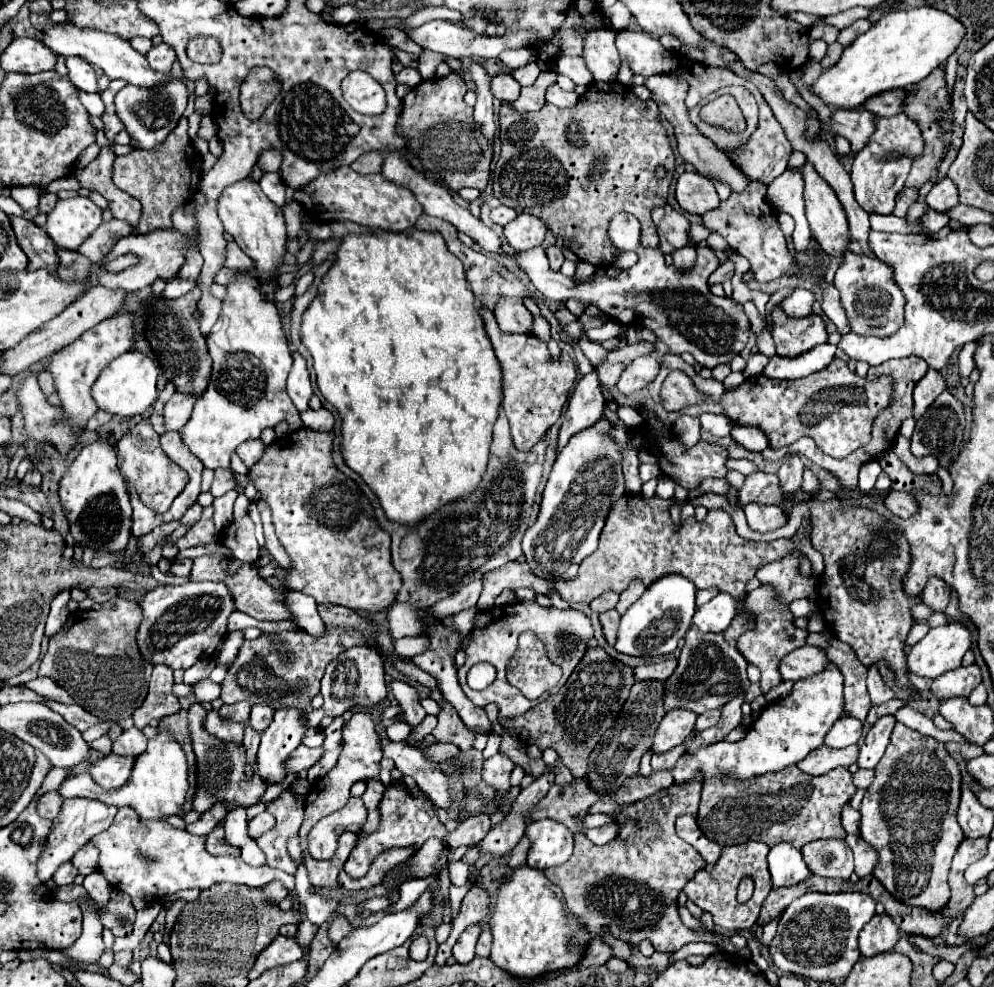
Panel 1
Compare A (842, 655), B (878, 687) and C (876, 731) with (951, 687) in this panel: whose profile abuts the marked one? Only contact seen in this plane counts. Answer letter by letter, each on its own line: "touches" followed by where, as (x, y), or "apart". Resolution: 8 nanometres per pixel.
A: apart
B: apart
C: apart

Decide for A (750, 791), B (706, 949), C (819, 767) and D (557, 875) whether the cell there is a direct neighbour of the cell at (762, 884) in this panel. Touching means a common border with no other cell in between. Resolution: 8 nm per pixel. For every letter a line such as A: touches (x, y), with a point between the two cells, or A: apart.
A: touches (748, 841)
B: apart
C: apart
D: touches (692, 878)

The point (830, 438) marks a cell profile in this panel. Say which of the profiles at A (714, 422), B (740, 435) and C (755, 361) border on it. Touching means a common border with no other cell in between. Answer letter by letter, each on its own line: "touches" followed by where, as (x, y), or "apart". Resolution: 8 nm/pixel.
A: touches (727, 418)
B: touches (755, 427)
C: touches (754, 375)

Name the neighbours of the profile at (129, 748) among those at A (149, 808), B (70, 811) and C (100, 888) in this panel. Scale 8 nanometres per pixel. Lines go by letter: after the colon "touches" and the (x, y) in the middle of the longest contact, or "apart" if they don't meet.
A: touches (145, 749)
B: apart
C: apart

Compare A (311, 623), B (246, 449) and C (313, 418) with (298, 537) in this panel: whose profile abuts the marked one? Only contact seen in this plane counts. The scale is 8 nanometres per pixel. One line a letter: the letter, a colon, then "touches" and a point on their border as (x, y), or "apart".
A: touches (303, 593)
B: touches (260, 458)
C: touches (317, 431)

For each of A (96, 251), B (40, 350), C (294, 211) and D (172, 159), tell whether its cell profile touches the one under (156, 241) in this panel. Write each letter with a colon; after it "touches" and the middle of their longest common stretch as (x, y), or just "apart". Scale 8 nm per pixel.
A: touches (114, 245)
B: touches (113, 287)
C: apart
D: touches (152, 231)

